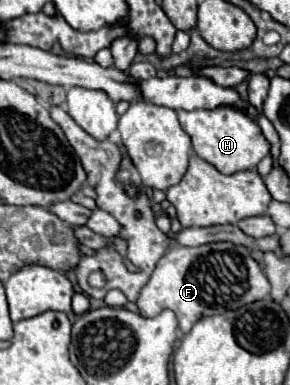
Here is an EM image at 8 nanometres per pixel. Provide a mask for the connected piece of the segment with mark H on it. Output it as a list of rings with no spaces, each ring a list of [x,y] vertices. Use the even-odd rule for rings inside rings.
[[[221,105],[215,109],[195,109],[195,111],[177,111],[179,123],[183,131],[193,141],[193,151],[203,157],[205,161],[211,161],[221,173],[237,173],[243,169],[255,169],[257,163],[269,153],[269,143],[261,133],[261,127],[257,121],[243,109]]]

